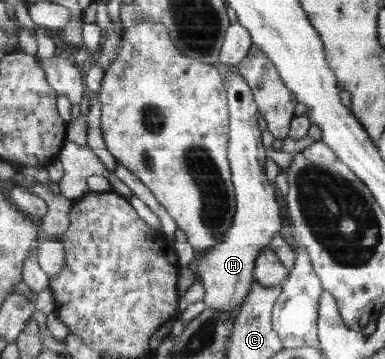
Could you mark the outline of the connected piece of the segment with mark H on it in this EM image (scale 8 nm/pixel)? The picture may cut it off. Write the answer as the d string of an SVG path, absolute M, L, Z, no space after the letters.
M225 64L218 65L224 76L228 103L230 106L230 144L228 147L232 167L236 201L238 208L230 231L223 236L222 242L212 247L197 261L200 282L205 289L203 301L207 308L226 314L237 313L251 291L255 277L255 266L260 251L270 245L276 233L283 229L281 205L277 201L275 185L269 183L265 171L265 148L259 129L259 108L254 93L239 71Z

